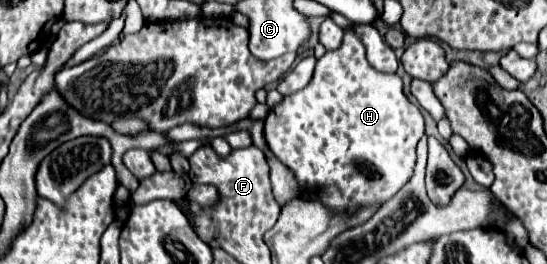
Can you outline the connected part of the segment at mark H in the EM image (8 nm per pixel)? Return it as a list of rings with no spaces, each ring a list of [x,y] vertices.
[[[353,30],[345,32],[337,50],[329,50],[317,60],[311,84],[285,96],[265,118],[267,146],[295,174],[299,194],[313,194],[331,212],[345,216],[367,206],[383,206],[411,180],[417,160],[415,150],[423,132],[423,114],[405,96],[401,76],[375,70],[367,60],[361,38]]]

